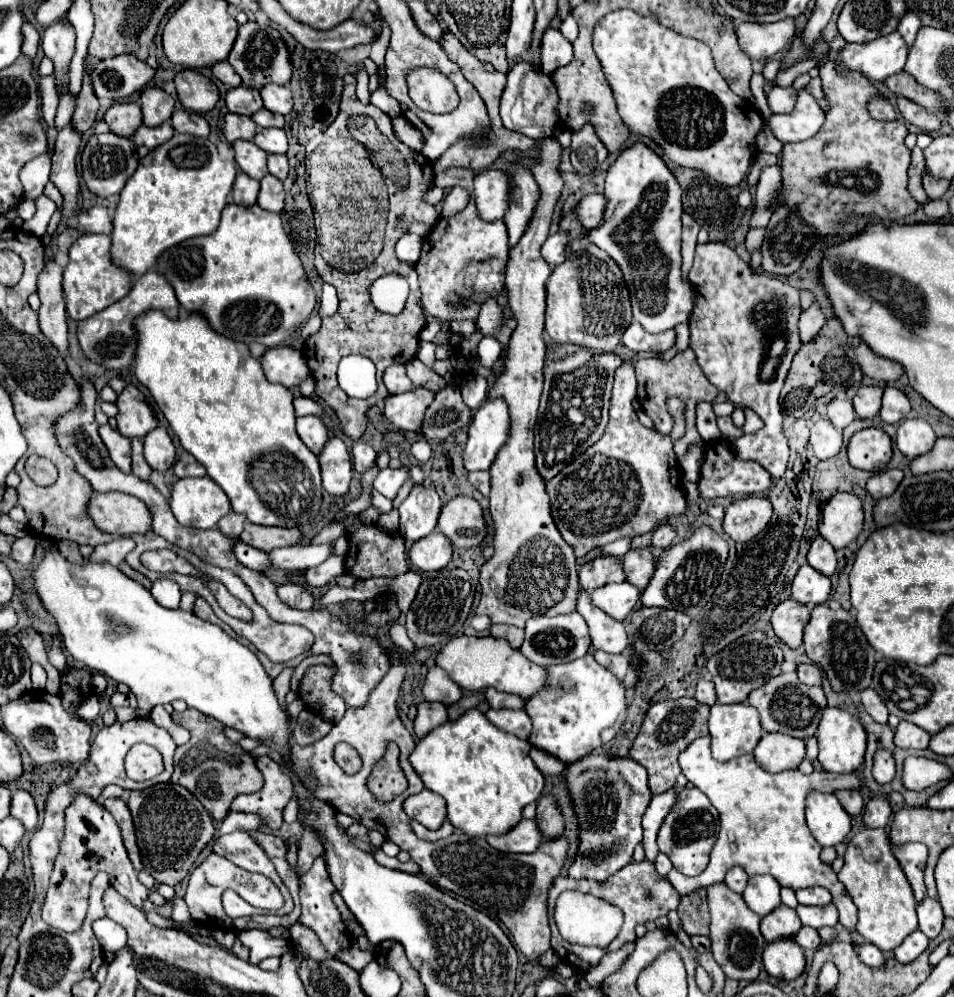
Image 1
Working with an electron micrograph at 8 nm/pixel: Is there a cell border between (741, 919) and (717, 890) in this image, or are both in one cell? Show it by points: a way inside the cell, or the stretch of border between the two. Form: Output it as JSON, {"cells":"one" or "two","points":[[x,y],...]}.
{"cells":"one","points":[[724,907]]}

